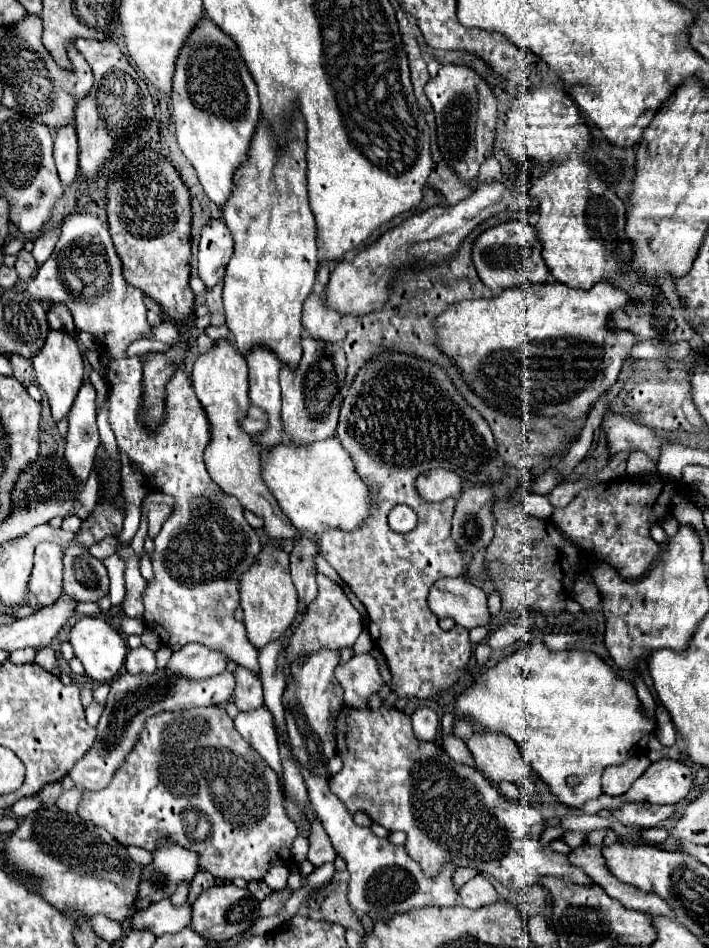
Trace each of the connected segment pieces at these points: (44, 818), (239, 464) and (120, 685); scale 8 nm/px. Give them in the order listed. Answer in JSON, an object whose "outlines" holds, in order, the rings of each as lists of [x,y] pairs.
{"outlines":[[[[38,808],[28,814],[18,830],[4,840],[4,872],[8,874],[8,878],[20,880],[30,892],[40,894],[60,912],[80,912],[88,918],[104,914],[110,920],[118,922],[130,916],[140,882],[140,864],[130,860],[126,848],[118,840],[114,840],[104,828],[80,820],[78,814],[50,808]]],[[[226,338],[216,340],[216,344],[208,352],[196,358],[194,370],[192,370],[192,386],[196,390],[198,400],[204,404],[204,410],[208,412],[208,420],[212,424],[212,444],[204,452],[204,462],[212,480],[226,494],[236,496],[246,510],[260,516],[268,524],[270,538],[276,538],[276,540],[298,538],[298,530],[288,520],[288,516],[284,516],[270,488],[264,484],[260,454],[252,452],[252,436],[248,436],[238,428],[238,420],[242,418],[242,414],[246,414],[250,406],[248,366],[246,366],[246,360],[236,352],[230,340]]],[[[156,670],[152,676],[132,676],[120,674],[110,684],[108,708],[100,716],[98,724],[98,738],[94,746],[76,762],[70,770],[70,778],[82,790],[102,790],[110,784],[116,770],[124,764],[128,754],[132,752],[136,738],[144,728],[144,720],[156,716],[160,712],[180,712],[198,706],[220,706],[230,700],[234,692],[234,676],[232,672],[222,672],[208,680],[176,680],[174,676],[164,676],[164,672]]]]}

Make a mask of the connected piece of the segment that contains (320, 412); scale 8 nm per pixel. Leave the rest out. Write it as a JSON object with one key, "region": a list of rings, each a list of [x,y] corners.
{"region":[[[302,338],[302,360],[296,370],[282,366],[282,422],[284,434],[292,444],[310,444],[314,440],[326,440],[336,436],[338,414],[346,388],[346,356],[336,344],[316,344],[316,340]]]}

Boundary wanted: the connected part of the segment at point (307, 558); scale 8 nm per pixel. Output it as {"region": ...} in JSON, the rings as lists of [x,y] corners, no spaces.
{"region":[[[298,538],[294,542],[294,548],[290,552],[290,570],[292,570],[292,582],[298,590],[298,614],[304,612],[304,608],[316,598],[316,568],[312,558],[318,554],[316,544],[310,538]]]}

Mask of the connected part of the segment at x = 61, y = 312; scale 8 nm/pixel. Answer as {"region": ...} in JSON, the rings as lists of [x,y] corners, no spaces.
{"region":[[[54,304],[48,310],[48,324],[56,332],[66,332],[70,336],[76,336],[76,326],[72,322],[72,314],[62,304]]]}

